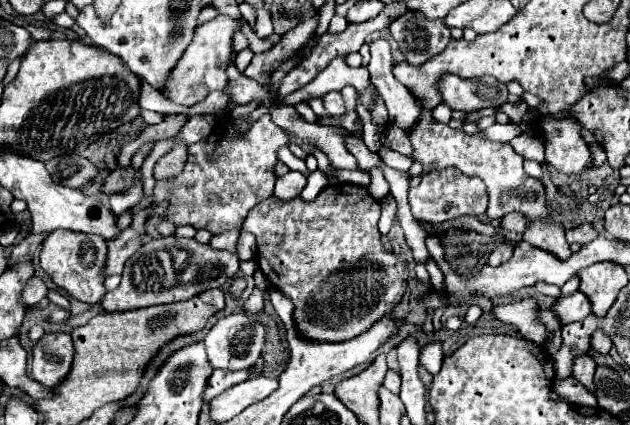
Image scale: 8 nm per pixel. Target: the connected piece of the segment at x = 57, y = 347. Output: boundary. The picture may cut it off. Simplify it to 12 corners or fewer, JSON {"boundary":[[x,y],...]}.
{"boundary":[[70,334],[33,347],[31,377],[45,387],[65,379],[75,353]]}

